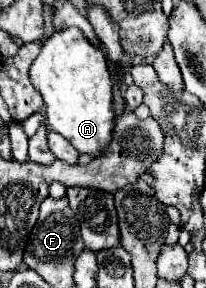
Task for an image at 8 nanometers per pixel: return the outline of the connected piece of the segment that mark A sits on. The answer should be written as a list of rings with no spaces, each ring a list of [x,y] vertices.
[[[78,28],[56,30],[42,42],[40,54],[30,68],[32,86],[40,92],[46,108],[46,124],[62,134],[76,150],[98,156],[112,134],[112,80],[104,52],[94,48]]]

